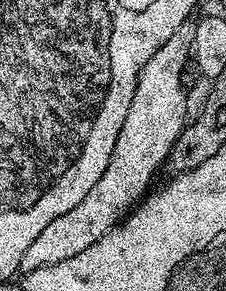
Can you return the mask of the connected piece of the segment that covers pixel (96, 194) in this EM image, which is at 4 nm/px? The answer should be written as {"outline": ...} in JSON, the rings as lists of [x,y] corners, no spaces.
{"outline":[[[188,24],[177,28],[177,32],[143,66],[139,74],[129,112],[125,116],[122,130],[118,133],[113,156],[109,166],[97,184],[81,204],[70,212],[59,216],[48,225],[39,236],[29,244],[21,258],[19,269],[22,273],[35,271],[49,264],[61,263],[77,256],[90,245],[123,220],[130,210],[146,195],[155,171],[166,163],[167,156],[177,136],[181,136],[183,127],[188,125],[187,91],[183,82],[183,65],[188,65],[191,58],[194,25]]]}

